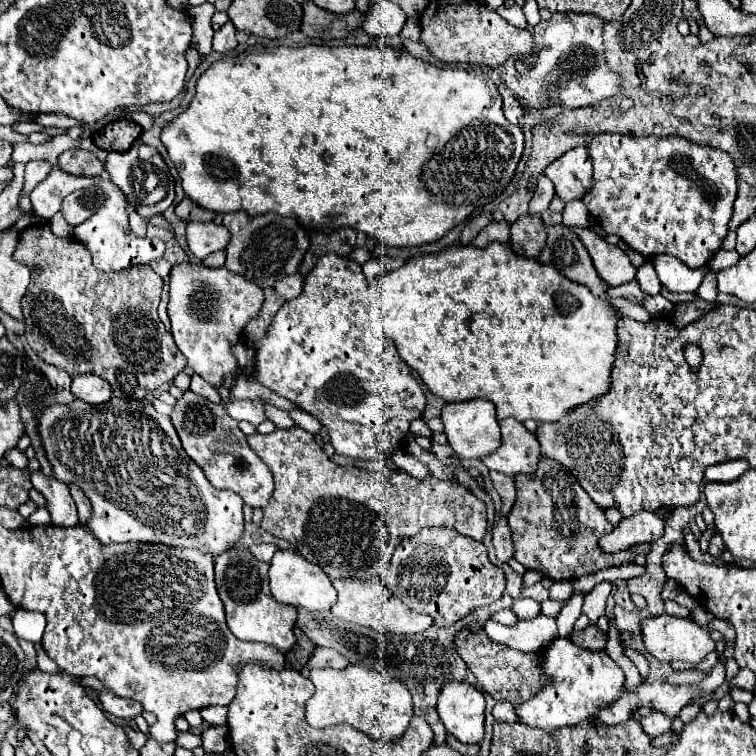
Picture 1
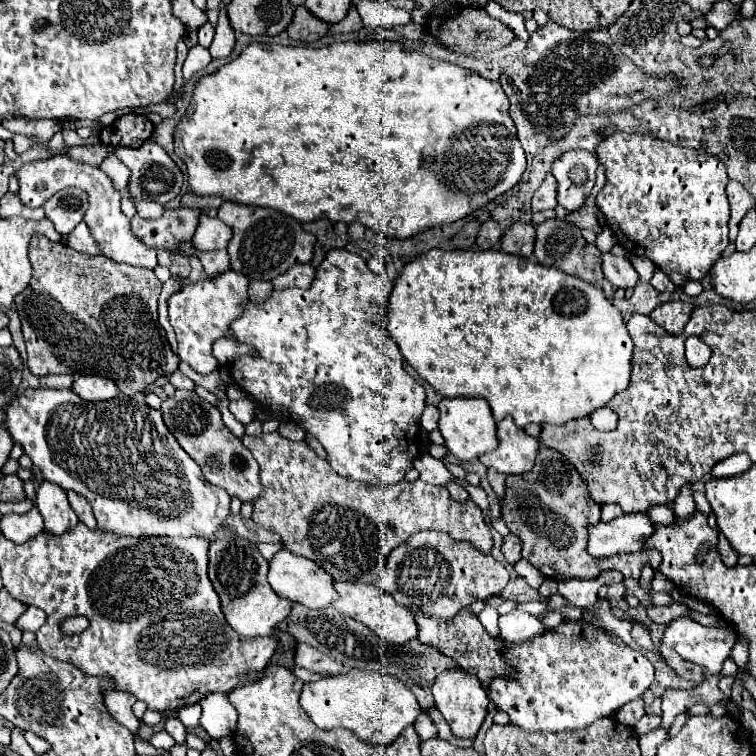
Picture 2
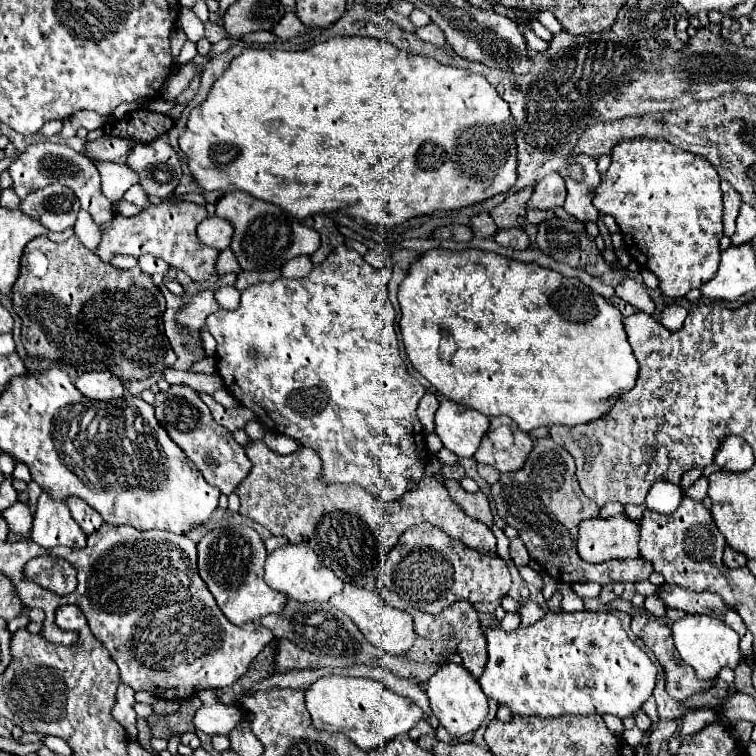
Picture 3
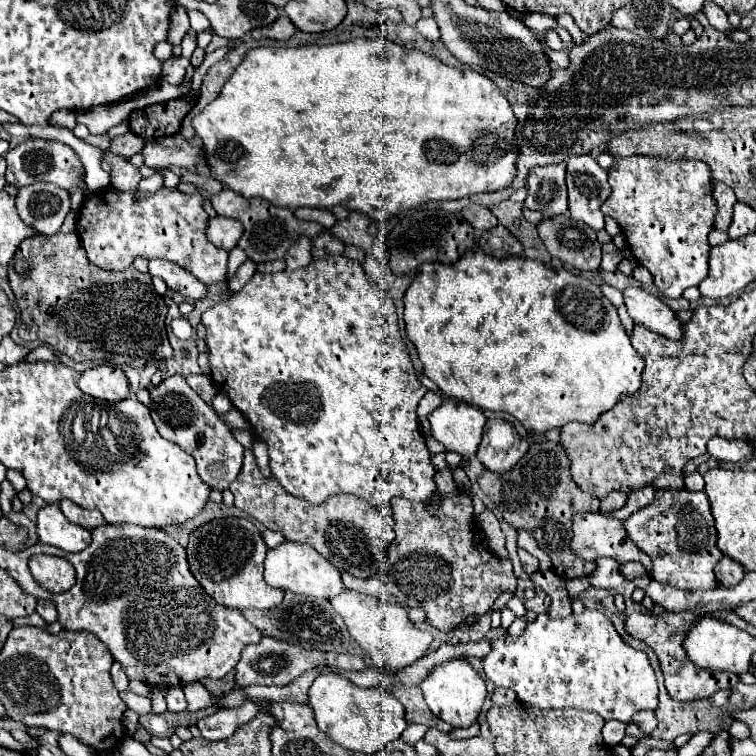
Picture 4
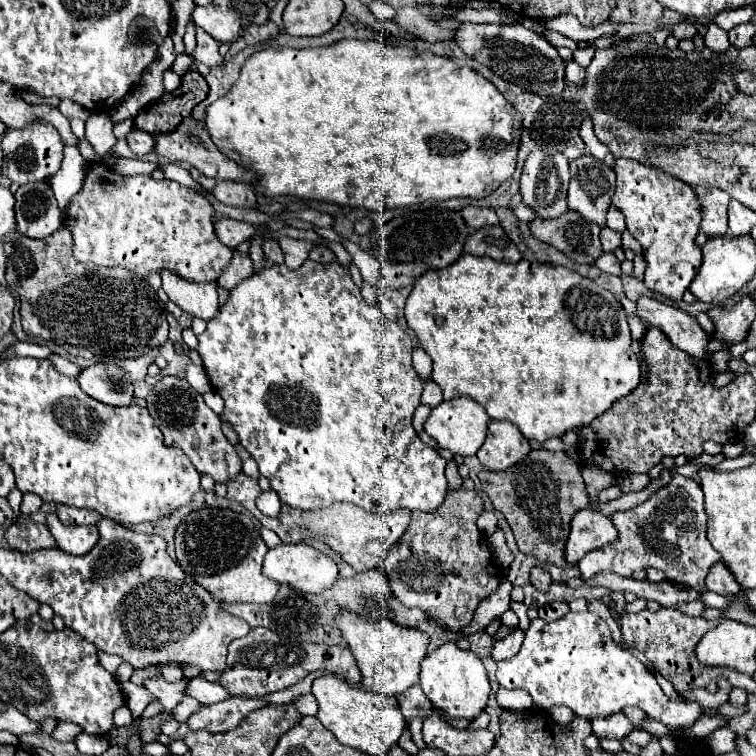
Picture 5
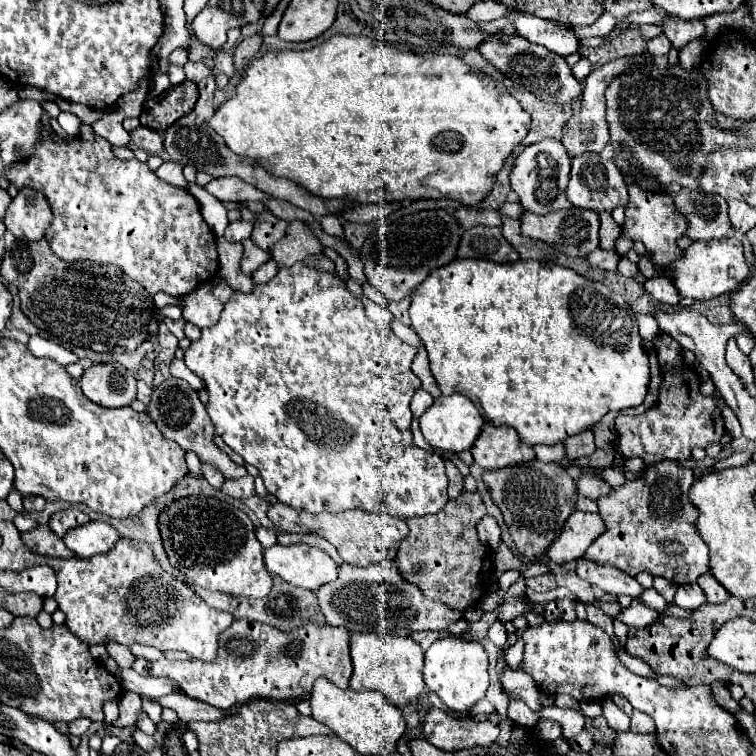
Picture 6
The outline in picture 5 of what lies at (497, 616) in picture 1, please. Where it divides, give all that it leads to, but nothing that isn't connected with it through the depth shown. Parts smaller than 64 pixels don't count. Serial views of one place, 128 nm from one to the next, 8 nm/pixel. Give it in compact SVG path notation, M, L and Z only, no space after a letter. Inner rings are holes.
M568 612L564 618L546 622L530 620L526 638L516 656L498 662L496 678L502 688L526 690L542 708L568 706L582 718L608 718L626 706L638 706L648 716L672 730L694 724L702 716L698 702L672 702L658 686L654 674L632 652L612 640L608 624L594 612Z

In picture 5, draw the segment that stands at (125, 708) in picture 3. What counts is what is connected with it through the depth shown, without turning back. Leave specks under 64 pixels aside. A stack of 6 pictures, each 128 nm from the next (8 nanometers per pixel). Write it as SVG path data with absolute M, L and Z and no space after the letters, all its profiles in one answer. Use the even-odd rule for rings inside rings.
M98 652L98 658L100 658L100 664L116 678L116 670L122 664L122 660L118 656L114 656L114 654L104 654L104 652Z

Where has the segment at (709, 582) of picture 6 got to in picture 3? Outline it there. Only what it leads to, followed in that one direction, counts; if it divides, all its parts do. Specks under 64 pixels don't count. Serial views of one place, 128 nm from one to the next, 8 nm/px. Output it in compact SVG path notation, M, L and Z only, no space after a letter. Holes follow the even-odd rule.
M724 548L724 564L728 568L740 568L740 566L746 566L746 556L740 556L740 552L732 552L732 548Z

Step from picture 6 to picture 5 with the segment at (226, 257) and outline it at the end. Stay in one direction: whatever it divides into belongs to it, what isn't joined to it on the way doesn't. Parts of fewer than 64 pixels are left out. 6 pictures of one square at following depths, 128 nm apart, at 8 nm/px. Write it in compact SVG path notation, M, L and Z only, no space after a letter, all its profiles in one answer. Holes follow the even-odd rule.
M234 252L230 266L218 278L218 286L226 288L226 290L232 290L232 288L236 288L238 282L242 282L244 278L248 278L252 274L254 274L254 264L252 264L250 256L242 256L242 254Z

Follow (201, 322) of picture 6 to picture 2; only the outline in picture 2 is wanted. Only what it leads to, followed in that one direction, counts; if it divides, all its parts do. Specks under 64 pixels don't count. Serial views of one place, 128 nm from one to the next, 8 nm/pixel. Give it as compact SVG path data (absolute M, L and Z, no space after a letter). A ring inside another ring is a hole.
M60 154L54 158L24 164L16 176L20 180L20 194L18 196L30 208L42 208L44 200L48 200L48 196L54 196L56 192L70 188L70 186L86 190L89 196L89 207L84 221L94 237L96 246L100 248L102 256L106 256L114 262L124 262L124 264L142 266L142 268L150 268L150 270L158 264L156 262L156 250L148 248L142 240L136 240L136 236L132 236L130 218L126 218L124 212L120 210L122 192L118 192L114 188L112 180L100 168L94 168L88 164L78 164L78 162L70 160L66 154Z

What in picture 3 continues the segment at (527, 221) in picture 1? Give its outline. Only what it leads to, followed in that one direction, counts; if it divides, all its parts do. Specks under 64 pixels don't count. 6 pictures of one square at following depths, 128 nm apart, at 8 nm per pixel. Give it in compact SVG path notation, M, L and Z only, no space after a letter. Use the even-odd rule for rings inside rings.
M508 228L500 230L494 240L504 246L504 248L514 248L514 250L528 250L530 248L530 238L522 228Z

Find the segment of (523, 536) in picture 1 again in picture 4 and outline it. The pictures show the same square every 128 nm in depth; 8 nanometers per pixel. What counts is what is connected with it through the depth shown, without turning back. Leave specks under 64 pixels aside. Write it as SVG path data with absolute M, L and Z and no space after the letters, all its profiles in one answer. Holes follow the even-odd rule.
M540 442L532 444L526 456L506 474L496 472L484 472L478 478L480 488L492 498L492 502L502 512L502 518L512 528L522 528L538 538L538 544L548 552L552 560L552 570L564 578L586 578L596 570L596 562L584 562L570 550L570 538L572 538L572 516L578 512L596 512L600 500L592 494L584 494L576 488L572 476L570 476L570 462L566 458L566 452L560 444L554 442ZM582 494L582 508L572 508L572 500L580 498ZM626 562L626 564L622 564L622 566L620 566L620 574L624 576L624 580L632 582L634 578L644 576L644 574L646 574L646 570L644 570L644 566L642 566L640 562Z

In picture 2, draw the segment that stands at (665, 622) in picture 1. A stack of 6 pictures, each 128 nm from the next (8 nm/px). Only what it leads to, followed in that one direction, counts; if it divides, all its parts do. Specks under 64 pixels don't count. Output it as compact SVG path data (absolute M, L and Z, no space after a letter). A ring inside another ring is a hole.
M692 618L672 620L664 636L670 638L670 648L684 660L704 666L705 678L722 670L722 662L730 658L732 646L736 644L734 628L706 628Z

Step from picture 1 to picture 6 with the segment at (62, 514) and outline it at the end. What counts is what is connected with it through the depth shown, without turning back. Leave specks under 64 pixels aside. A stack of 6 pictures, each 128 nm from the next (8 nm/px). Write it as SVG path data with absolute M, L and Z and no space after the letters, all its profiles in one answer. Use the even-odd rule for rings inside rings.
M88 522L68 530L62 540L78 558L90 558L108 552L120 540L120 534L106 522Z

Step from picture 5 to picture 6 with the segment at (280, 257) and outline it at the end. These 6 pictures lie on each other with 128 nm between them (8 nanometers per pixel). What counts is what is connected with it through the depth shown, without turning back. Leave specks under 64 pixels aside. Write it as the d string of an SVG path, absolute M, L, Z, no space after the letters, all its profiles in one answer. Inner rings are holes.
M262 212L258 214L258 222L254 224L254 232L252 232L252 242L258 244L262 250L270 252L272 246L284 238L288 228L288 222L278 220L272 212Z

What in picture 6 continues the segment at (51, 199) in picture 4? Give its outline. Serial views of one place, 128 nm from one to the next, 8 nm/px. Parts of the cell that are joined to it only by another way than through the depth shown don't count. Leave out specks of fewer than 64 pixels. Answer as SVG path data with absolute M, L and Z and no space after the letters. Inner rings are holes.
M22 188L8 206L4 224L16 238L42 240L48 224L52 224L52 210L46 196L32 188Z

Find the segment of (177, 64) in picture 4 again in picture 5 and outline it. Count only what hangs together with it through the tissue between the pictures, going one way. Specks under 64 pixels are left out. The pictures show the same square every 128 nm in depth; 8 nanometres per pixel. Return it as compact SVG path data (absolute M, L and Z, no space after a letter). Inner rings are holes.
M174 70L164 72L164 88L166 88L166 92L174 92L180 86L180 82L182 82L182 78Z

